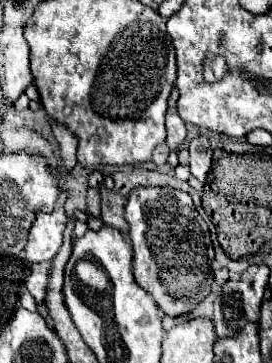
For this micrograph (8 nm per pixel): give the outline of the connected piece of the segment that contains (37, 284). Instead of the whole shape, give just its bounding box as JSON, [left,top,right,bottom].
[25,261,51,303]

